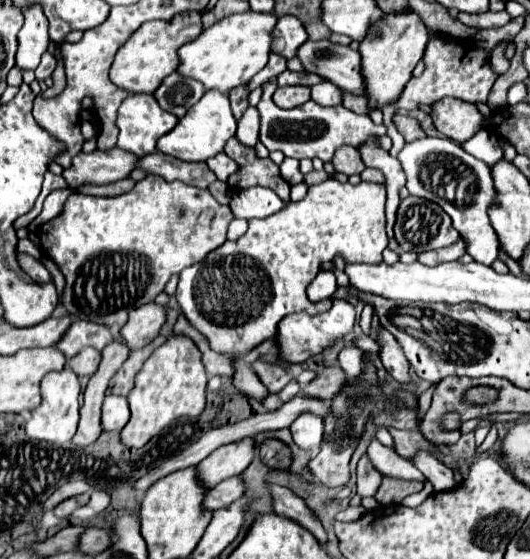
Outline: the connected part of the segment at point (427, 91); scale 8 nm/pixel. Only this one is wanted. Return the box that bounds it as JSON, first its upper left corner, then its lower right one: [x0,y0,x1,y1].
[382,33,498,157]

